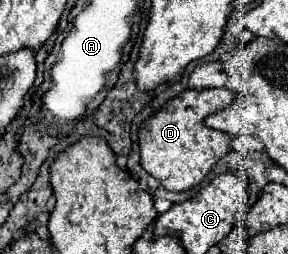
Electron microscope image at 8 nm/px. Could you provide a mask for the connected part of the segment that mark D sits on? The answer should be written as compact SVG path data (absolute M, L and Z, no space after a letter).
M187 89L171 99L139 129L141 167L167 191L189 191L199 185L211 167L231 151L231 137L209 129L203 121L207 115L225 109L235 99L237 93L231 89Z

